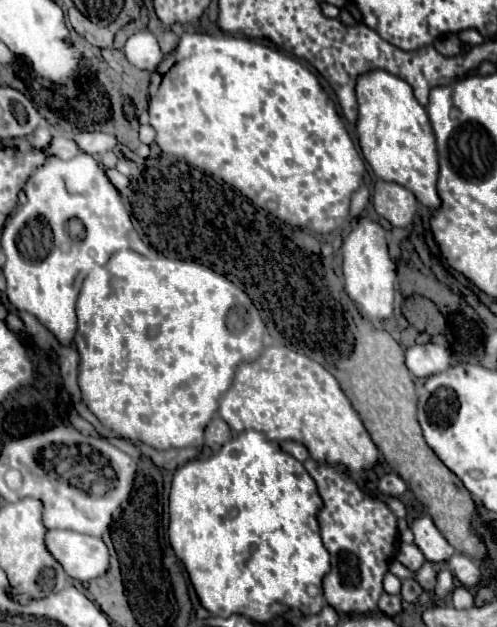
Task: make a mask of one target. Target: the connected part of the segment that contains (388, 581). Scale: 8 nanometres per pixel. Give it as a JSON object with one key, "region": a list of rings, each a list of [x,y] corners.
{"region":[[[389,572],[389,574],[385,576],[385,580],[383,580],[383,590],[385,590],[387,594],[399,594],[399,590],[401,590],[401,580]]]}

